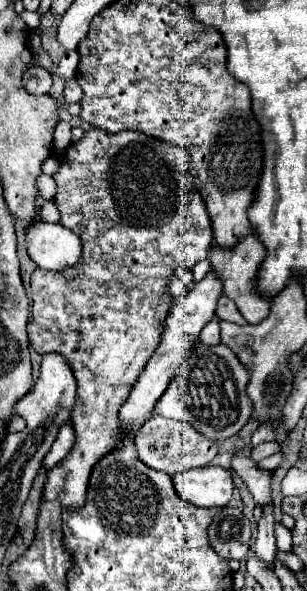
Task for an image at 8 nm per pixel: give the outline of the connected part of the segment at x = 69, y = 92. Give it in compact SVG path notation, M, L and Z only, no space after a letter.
M76 78L66 80L66 86L64 86L64 100L66 100L66 104L70 104L70 102L80 102L82 100L82 88L78 88Z

